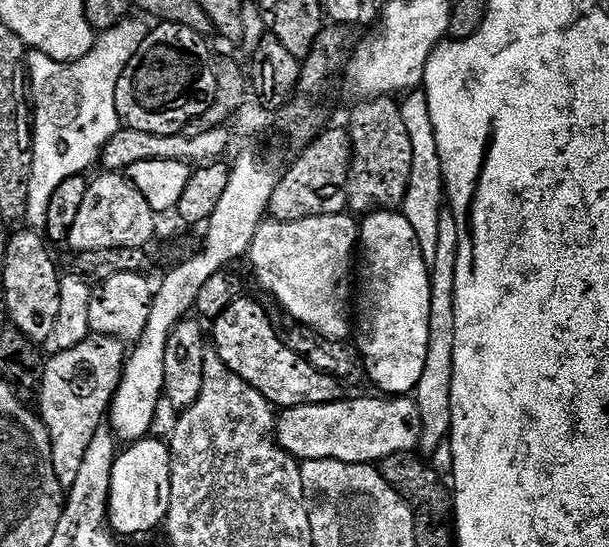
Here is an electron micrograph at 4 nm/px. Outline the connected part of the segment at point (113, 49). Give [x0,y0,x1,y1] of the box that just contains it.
[26,20,145,232]

